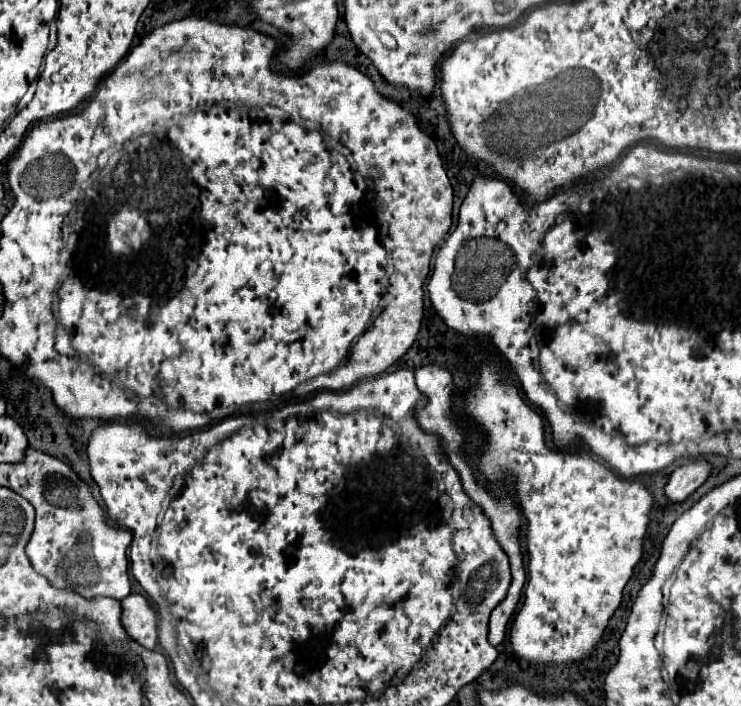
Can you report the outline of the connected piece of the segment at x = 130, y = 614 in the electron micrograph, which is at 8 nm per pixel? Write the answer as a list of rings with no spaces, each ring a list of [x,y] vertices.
[[[130,594],[120,600],[120,606],[126,634],[140,646],[154,650],[158,644],[158,618],[150,602],[142,594]]]

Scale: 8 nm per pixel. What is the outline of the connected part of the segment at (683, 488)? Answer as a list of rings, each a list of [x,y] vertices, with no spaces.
[[[696,460],[692,464],[684,464],[680,468],[676,468],[670,478],[668,484],[664,488],[664,494],[670,502],[682,502],[686,500],[698,486],[704,484],[704,480],[710,474],[710,466],[704,460]]]

